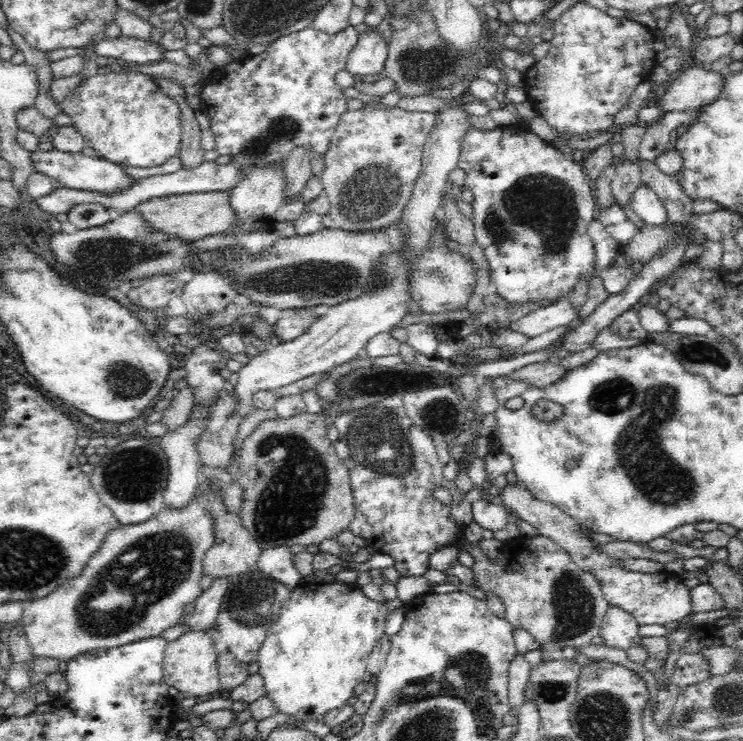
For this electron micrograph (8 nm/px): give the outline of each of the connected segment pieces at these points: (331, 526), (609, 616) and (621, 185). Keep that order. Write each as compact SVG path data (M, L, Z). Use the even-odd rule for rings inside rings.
M308 411L300 414L281 419L267 419L253 430L253 432L242 442L239 450L239 471L237 474L237 482L243 488L243 503L239 512L244 528L252 534L255 541L262 548L274 548L275 546L292 546L292 544L315 544L322 546L324 540L335 539L340 532L349 528L349 524L355 515L354 497L352 494L351 478L347 466L341 462L341 458L336 454L334 442L326 437L328 426L324 423L324 414L309 413Z
M610 606L610 609L604 614L599 635L605 641L604 646L626 651L638 640L639 626L628 612Z
M625 158L622 164L616 166L616 174L612 180L612 193L616 205L620 207L630 205L635 191L643 184L640 177L640 158L632 163Z

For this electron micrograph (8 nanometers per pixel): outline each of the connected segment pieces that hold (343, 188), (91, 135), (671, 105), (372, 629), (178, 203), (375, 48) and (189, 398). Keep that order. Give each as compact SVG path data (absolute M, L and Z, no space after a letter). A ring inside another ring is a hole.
M398 106L346 111L336 126L336 132L324 157L325 166L321 176L323 192L331 202L328 213L333 219L334 228L345 231L373 231L383 229L401 218L422 170L424 144L428 142L436 122L438 117L434 113L408 112Z
M106 69L103 74L98 73L96 76L84 79L57 105L60 107L60 113L70 116L72 127L84 137L86 147L94 149L100 159L116 165L152 168L162 166L169 158L179 155L183 133L180 125L180 107L173 98L160 90L150 75L135 71L114 72Z
M697 64L695 67L686 65L679 73L675 80L666 85L664 95L658 100L660 113L668 114L670 111L691 111L700 109L714 102L724 86L724 72L714 72L710 68Z
M336 581L328 582L325 584L319 584L319 582L306 582L296 586L291 591L290 599L282 606L279 617L276 623L268 630L265 642L259 650L258 665L260 665L259 674L264 679L264 687L266 695L272 699L275 707L279 712L284 712L294 716L293 720L298 722L306 722L306 720L322 720L322 716L334 708L344 706L351 696L354 696L354 689L359 683L367 682L367 661L370 657L370 653L374 650L374 646L384 638L386 617L389 614L386 609L386 604L382 602L374 602L370 598L364 595L357 582L354 584L342 584Z
M225 191L200 192L197 194L169 195L142 202L134 209L148 221L156 231L164 231L168 237L192 243L212 234L226 235L236 222L236 211L232 211L230 194Z
M372 26L368 32L359 34L356 46L348 56L346 70L355 78L366 78L384 70L388 43L377 27Z
M184 377L174 384L170 406L166 408L164 414L159 419L166 426L167 432L184 426L184 422L188 424L190 422L190 412L197 406L194 389L185 380L186 378Z

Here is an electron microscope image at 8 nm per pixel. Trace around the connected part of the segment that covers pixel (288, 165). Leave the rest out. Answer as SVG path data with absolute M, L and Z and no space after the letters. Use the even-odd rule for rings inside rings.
M300 147L292 150L284 163L286 191L288 197L301 198L302 192L312 175L312 148Z

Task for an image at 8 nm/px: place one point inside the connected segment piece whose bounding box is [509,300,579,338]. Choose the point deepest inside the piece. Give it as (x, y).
(551, 316)

